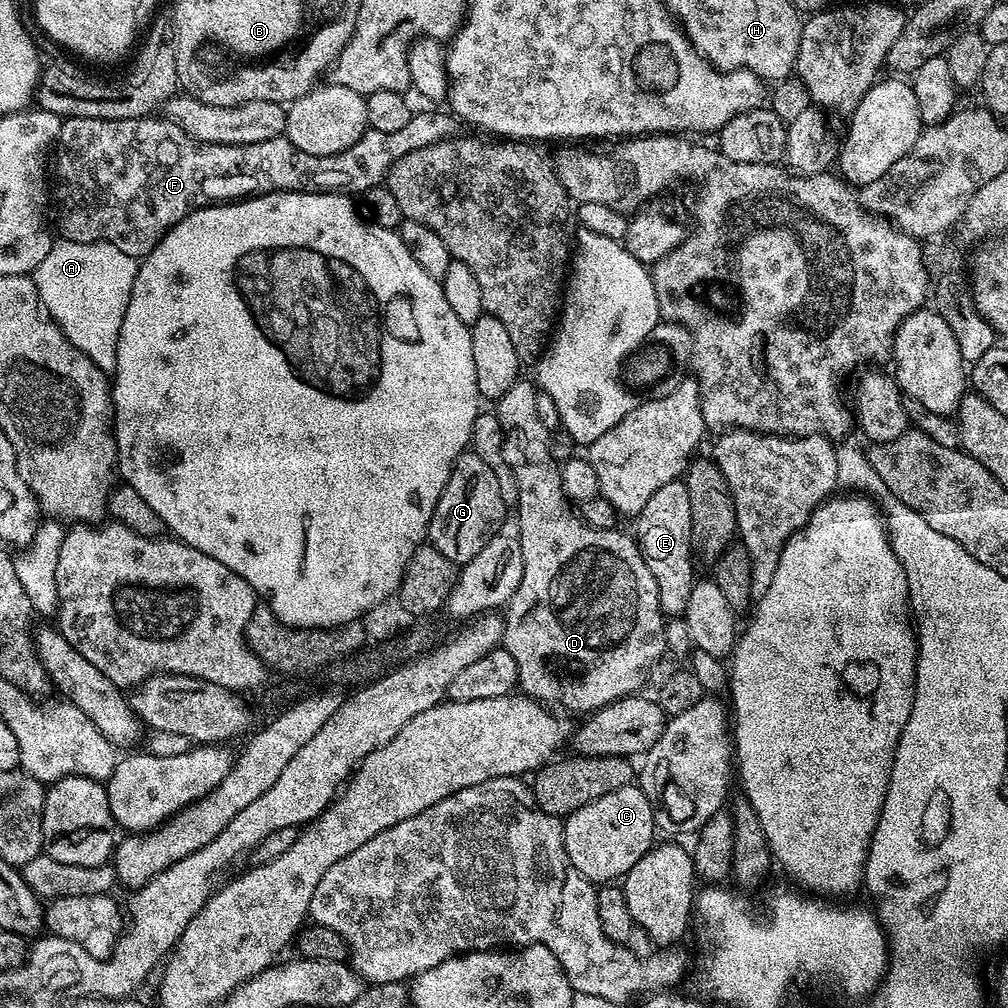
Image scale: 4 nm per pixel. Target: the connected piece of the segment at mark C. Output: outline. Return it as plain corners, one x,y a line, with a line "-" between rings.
629,786
614,790
610,794
602,794
602,798
574,810
564,820
564,845
568,863
597,886
619,881
632,869
634,862
638,862
638,858
642,858
648,849
653,847
652,835
657,835
657,832
656,822
652,818
652,803
639,786

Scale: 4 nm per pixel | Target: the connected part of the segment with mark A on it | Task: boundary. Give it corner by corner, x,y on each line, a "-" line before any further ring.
61,239
36,267
34,279
40,303
64,337
106,374
116,371
118,334
134,290
137,257
122,254
106,242
83,244

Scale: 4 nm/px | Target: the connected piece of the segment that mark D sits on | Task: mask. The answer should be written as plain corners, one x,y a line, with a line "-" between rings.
527,378
517,380
516,384
510,386
510,390
506,390
506,394
500,397
494,408
496,415
502,422
505,441
511,447
513,444
524,455
521,460
513,459
511,461
518,482
518,502
514,512
515,515
520,515
518,535
522,546
522,582
518,582
518,590
514,590
514,594
509,598
506,605
506,611
503,613
504,638
502,646
510,652
514,662
517,663
518,688
523,695
530,696
533,700
539,700
545,706
555,706
568,714
573,714
572,712
591,714
598,708
605,708
610,702
621,700
623,696
639,693
643,689
640,687
643,686
648,671
663,658
664,651
668,648
668,640
664,637
666,617
664,611
660,609
658,582
654,582
654,574
650,574
650,566
646,566
646,562
642,558
639,543
629,533
628,537
626,533
618,532
619,530
615,527
600,529
588,524
578,515
577,509
564,495
560,481
560,469
557,461
553,460
550,454
550,442
548,441
550,430
546,426
542,426
542,422
538,418
538,388
533,381
532,384

